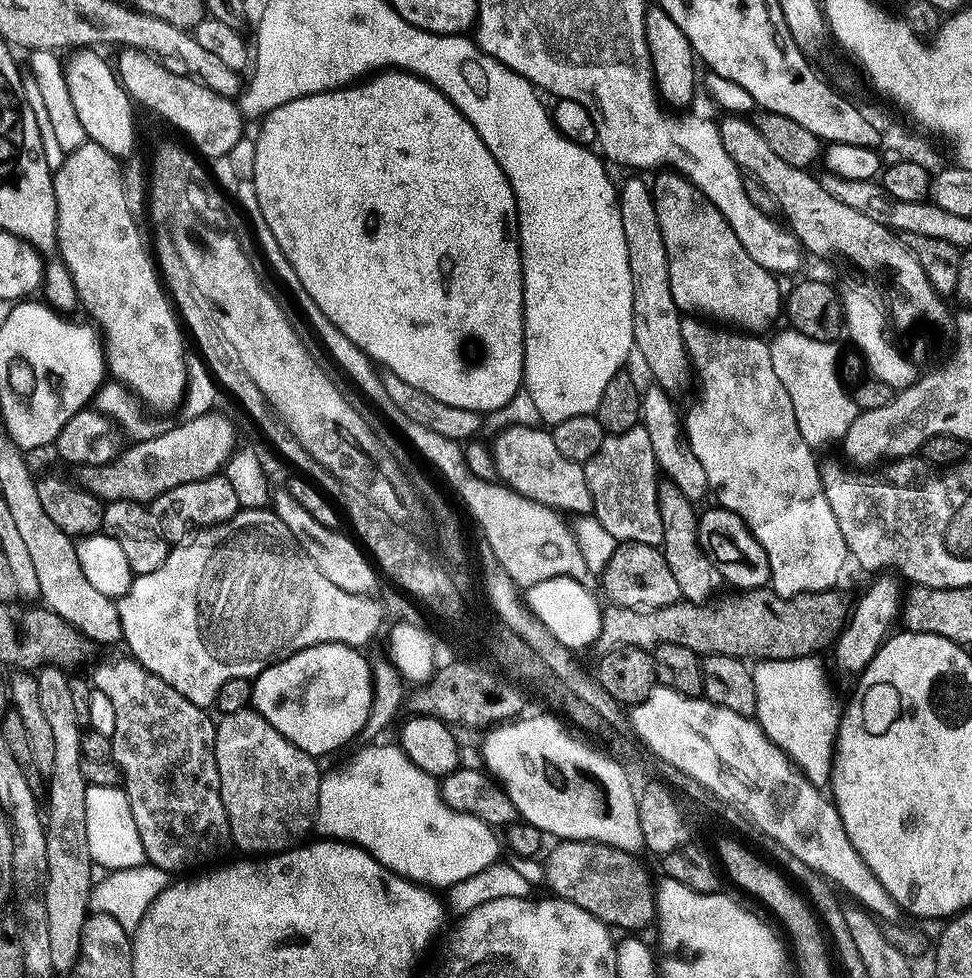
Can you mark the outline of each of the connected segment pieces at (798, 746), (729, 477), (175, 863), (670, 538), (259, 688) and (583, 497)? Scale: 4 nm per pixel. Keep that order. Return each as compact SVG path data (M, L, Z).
M816 658L794 661L765 660L755 665L752 677L758 694L755 719L760 729L772 739L777 748L788 755L788 759L804 773L804 778L808 783L824 790L832 783L832 761L836 756L838 708L836 712L832 692L828 689L828 676L818 661L820 660Z
M688 318L683 321L684 325L684 346L688 353L691 367L700 375L700 401L688 412L688 428L686 424L686 441L698 461L705 467L706 476L711 484L711 491L720 499L721 509L724 512L733 512L736 516L741 516L744 525L752 532L752 537L764 548L764 553L768 555L768 565L773 574L780 576L780 586L778 592L786 599L794 599L796 595L809 595L810 593L820 593L826 590L833 590L838 586L842 574L850 564L851 552L846 546L846 540L842 535L842 530L838 530L838 518L834 517L834 510L830 507L830 502L826 499L826 490L822 486L820 477L821 465L816 464L817 453L811 446L804 443L802 434L798 430L798 422L794 414L794 408L790 402L790 394L786 386L774 374L774 362L772 361L772 350L767 343L763 344L763 339L752 334L737 334L732 330L721 330L719 327L707 328L699 319Z
M127 659L108 660L98 665L92 672L91 687L101 691L106 703L114 706L116 725L110 730L110 760L120 770L122 790L128 795L134 822L138 822L146 861L169 874L188 872L191 868L207 869L220 862L215 860L222 859L227 848L233 847L230 818L222 800L222 782L215 757L217 721L212 721L205 709L182 698L182 694L162 682L162 678L147 672L135 659Z
M671 481L661 483L659 490L659 509L662 511L662 522L664 526L664 543L662 551L666 558L667 566L673 571L677 579L681 597L687 602L696 604L709 603L716 595L716 589L725 585L725 575L715 570L713 562L702 552L700 534L698 532L698 518L693 503L686 497L681 496Z
M323 644L302 650L288 660L267 668L256 677L252 688L251 707L274 726L299 750L315 758L323 758L344 748L359 732L363 733L372 716L372 703L376 700L373 665L368 665L365 653L345 644Z
M508 428L496 440L496 445L491 445L490 455L494 461L494 472L497 477L507 487L513 489L518 494L522 494L526 498L530 498L534 502L538 502L547 508L553 508L555 512L561 514L569 514L573 512L573 517L588 518L593 515L592 491L588 485L588 479L584 476L584 469L581 465L570 462L562 454L562 450L558 450L558 446L554 442L552 432L539 432L536 428Z

